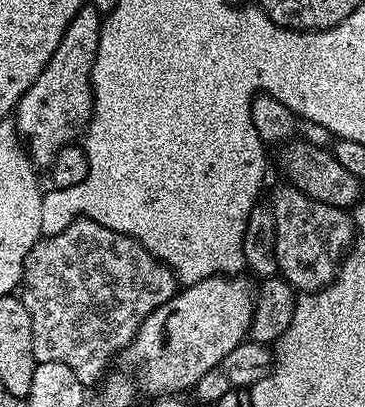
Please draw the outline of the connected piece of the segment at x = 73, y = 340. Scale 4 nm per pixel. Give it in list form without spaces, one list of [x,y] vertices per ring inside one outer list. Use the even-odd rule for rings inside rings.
[[[75,219],[61,233],[40,239],[29,257],[25,257],[25,273],[21,298],[33,321],[33,357],[36,364],[61,362],[73,369],[84,389],[98,384],[108,370],[107,362],[115,354],[126,352],[137,329],[165,301],[175,296],[177,280],[170,267],[146,249],[131,235],[122,235],[92,219]]]

